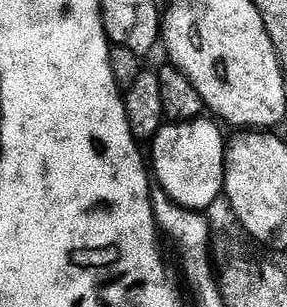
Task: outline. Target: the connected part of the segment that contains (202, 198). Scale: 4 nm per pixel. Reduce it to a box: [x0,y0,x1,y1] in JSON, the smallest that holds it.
[150,117,226,209]

